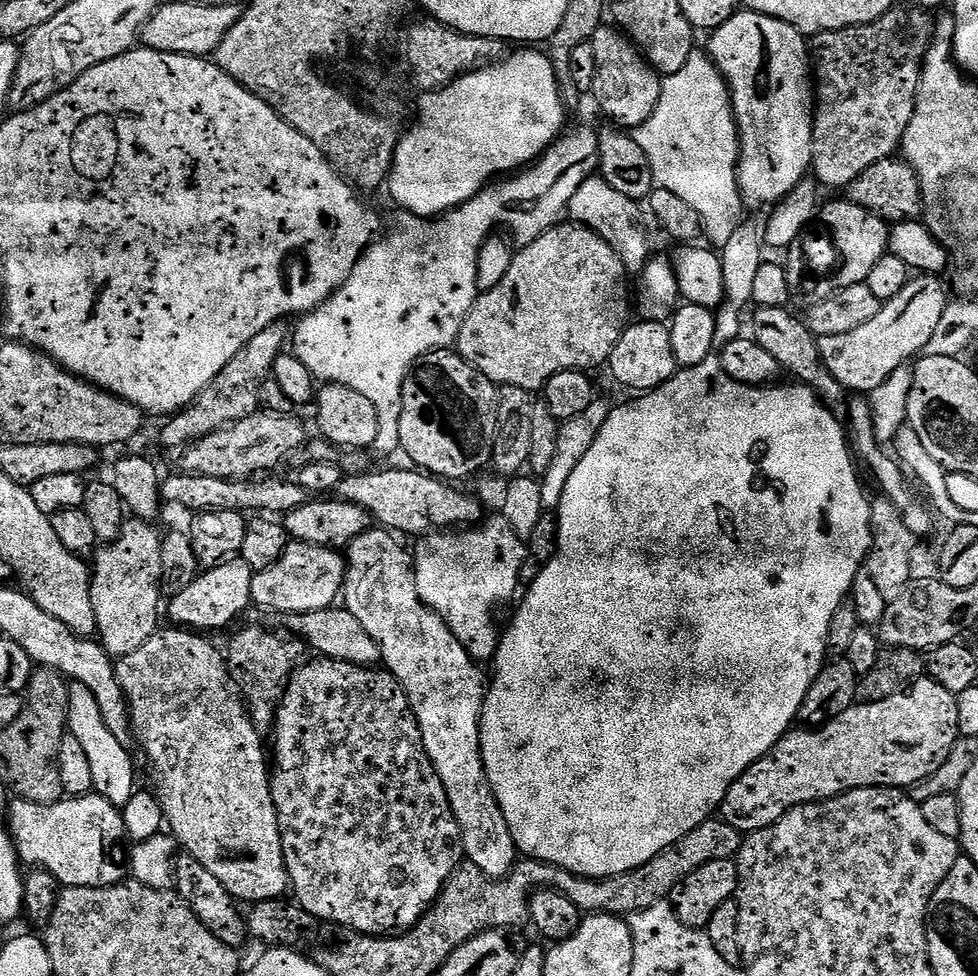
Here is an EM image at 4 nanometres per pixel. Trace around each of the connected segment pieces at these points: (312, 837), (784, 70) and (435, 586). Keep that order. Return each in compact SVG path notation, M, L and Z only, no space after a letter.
M313 658L313 659L314 659L314 660L312 660L312 661L310 661L310 662L309 662L309 664L307 664L307 662L304 662L304 663L301 663L301 664L300 664L300 665L299 665L299 667L297 667L297 669L296 669L296 671L295 671L295 672L293 672L293 673L292 673L292 677L290 677L290 678L289 678L289 679L288 679L288 684L287 684L287 685L286 685L286 687L285 687L285 688L284 688L284 697L282 697L282 698L281 698L281 700L280 700L280 702L279 702L279 705L278 705L278 707L277 707L277 709L276 709L276 718L275 718L275 721L274 721L274 733L275 733L275 732L276 732L276 760L275 760L275 756L274 756L274 767L273 767L273 768L272 768L272 769L271 769L271 772L270 772L270 775L271 775L271 778L272 778L272 797L273 797L273 798L274 798L274 806L275 806L275 807L276 807L276 813L277 813L277 814L278 814L278 822L279 822L279 823L280 823L280 830L281 830L281 833L280 833L280 837L281 837L281 838L282 838L282 842L283 842L283 843L284 843L284 860L285 860L285 861L286 861L286 863L288 863L288 879L289 879L289 881L290 881L290 888L291 888L291 891L292 891L292 892L293 892L293 893L294 893L294 892L295 892L295 891L296 891L296 893L294 893L294 899L295 899L295 901L296 901L296 903L298 903L298 904L300 904L300 905L301 905L301 906L303 906L303 908L304 908L304 909L306 909L306 910L307 910L307 911L308 911L308 912L309 912L309 913L310 913L310 914L314 914L314 915L315 915L315 916L316 916L316 918L317 918L317 920L319 920L319 921L321 921L321 922L323 922L323 923L324 923L324 924L325 924L325 925L328 925L328 924L341 924L341 926L342 926L342 927L344 927L344 928L348 928L348 929L344 929L344 930L351 930L351 931L352 931L352 932L353 932L353 933L356 933L356 934L363 934L363 935L365 935L365 936L388 936L388 935L389 935L389 934L399 934L399 933L401 933L401 932L403 932L403 931L405 931L405 930L407 930L407 929L410 929L410 928L413 928L413 926L415 926L415 924L416 924L416 923L418 923L418 922L419 922L419 921L420 921L420 919L422 919L422 918L423 918L423 917L424 917L424 913L425 913L425 912L427 912L427 911L428 911L428 909L429 909L429 908L431 908L431 907L432 907L432 904L433 904L433 903L434 903L434 902L435 902L435 901L436 901L436 899L437 899L437 898L438 898L438 897L439 897L439 896L440 896L440 892L441 892L441 891L442 891L442 890L443 890L443 888L444 888L444 884L445 884L445 883L446 883L446 882L447 882L447 880L448 880L448 879L450 879L450 877L452 877L452 875L453 875L453 874L454 874L454 873L455 873L455 872L456 872L456 870L457 870L457 868L459 868L459 867L460 867L460 865L461 865L461 863L462 863L462 857L463 857L463 856L464 856L464 843L463 843L463 842L462 842L462 834L461 834L461 833L460 833L460 827L459 827L459 826L458 826L458 822L457 822L457 821L456 821L456 815L455 815L455 814L454 814L454 810L453 810L453 809L452 809L452 807L451 807L451 806L450 806L450 798L446 798L446 786L442 786L442 778L438 778L438 774L437 774L437 773L436 773L436 771L435 771L435 770L434 770L434 766L433 766L433 765L432 765L432 763L431 763L431 762L430 762L430 758L429 758L429 757L428 757L428 755L427 755L427 754L426 754L426 750L425 750L425 749L424 749L424 743L423 743L423 742L422 742L422 734L421 734L421 733L420 733L420 727L419 727L419 726L418 726L418 722L417 722L417 721L416 721L416 711L414 711L414 709L412 709L412 703L410 703L410 701L408 701L408 695L406 695L406 693L405 693L405 692L404 692L404 687L403 687L403 686L402 686L402 685L401 685L401 684L400 684L400 683L399 683L399 682L398 682L398 681L397 681L397 680L396 680L396 679L395 679L395 678L394 678L394 677L392 677L392 673L391 673L391 672L389 672L389 671L387 671L387 670L381 670L381 669L380 669L380 668L379 668L379 667L376 667L376 666L371 666L371 667L364 667L364 666L362 666L362 665L354 665L354 664L351 664L351 663L350 663L350 662L348 662L348 661L340 661L340 660L331 660L331 659L327 659L327 658Z
M747 10L737 11L735 16L731 16L721 28L715 29L711 33L712 41L706 45L706 51L713 60L716 67L724 76L724 81L728 83L728 90L732 94L732 117L736 119L736 128L740 132L740 163L736 166L736 181L740 187L740 198L745 209L764 208L775 206L789 196L796 187L803 184L809 175L812 167L812 122L814 119L814 64L810 59L810 44L804 33L799 32L794 26L782 22L773 16L767 16L761 12L749 12Z
M502 515L486 520L467 530L433 531L419 541L420 549L414 552L420 597L448 623L458 642L477 662L495 657L501 637L498 628L496 632L496 607L515 594L524 559L530 556L525 541Z

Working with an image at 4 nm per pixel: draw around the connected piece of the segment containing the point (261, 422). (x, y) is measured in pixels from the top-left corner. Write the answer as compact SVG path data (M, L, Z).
M257 410L253 416L194 441L183 449L179 467L194 474L210 474L210 478L247 480L271 473L287 456L301 451L306 443L304 424L296 414Z

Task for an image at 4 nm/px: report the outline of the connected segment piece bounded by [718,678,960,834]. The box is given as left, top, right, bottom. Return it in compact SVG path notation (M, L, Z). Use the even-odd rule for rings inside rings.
M921 678L915 680L907 692L899 692L882 702L857 702L842 714L833 716L827 724L804 726L799 729L801 732L789 730L762 759L744 771L734 786L730 786L718 809L719 815L741 834L747 834L778 822L778 818L785 816L794 806L817 804L819 800L841 796L852 788L911 789L913 784L927 780L942 762L946 762L946 758L950 758L950 750L960 736L956 697L957 693L946 690L937 680ZM920 704L925 704L932 715L932 756L928 753L927 738L920 736L919 722L912 720Z

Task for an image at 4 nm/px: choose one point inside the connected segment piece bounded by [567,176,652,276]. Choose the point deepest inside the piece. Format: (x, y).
(596, 205)

